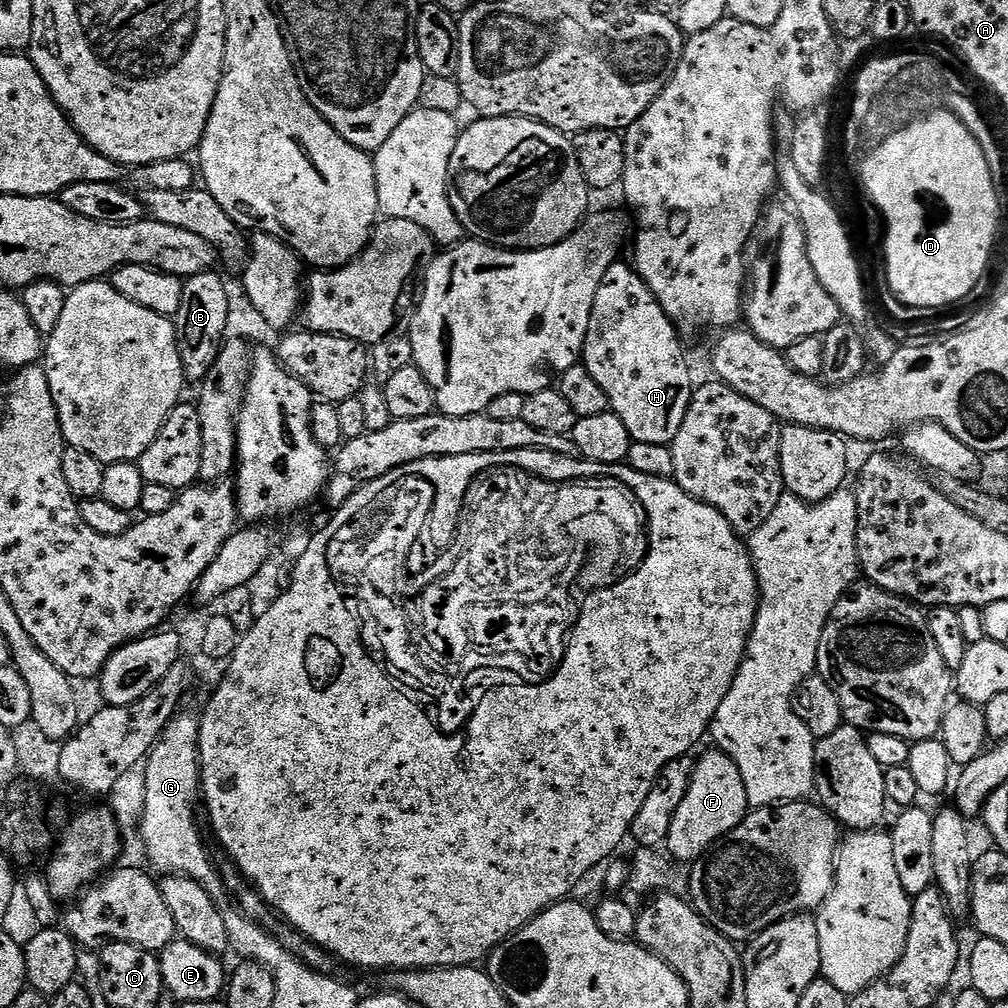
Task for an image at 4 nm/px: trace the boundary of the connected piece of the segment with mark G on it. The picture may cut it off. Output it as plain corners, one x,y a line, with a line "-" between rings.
187,710
181,711
177,714
173,720
164,728
164,733
156,740
156,744
152,747
151,752
148,754
146,763
143,765
145,778
146,778
146,802
144,816
140,820
139,833
140,838
145,842
145,850
148,855
147,863
153,864
154,867
160,871
160,874
171,874
173,876
185,876
190,878
194,882
198,882
198,886
202,886
202,890
206,890
206,894
210,894
210,898
215,904
221,906
227,905
228,896
224,893
224,880
216,873
216,868
212,865
212,860
208,857
208,850
204,846
204,840
200,837
200,830
196,826
196,804
198,808
198,797
201,795
202,789
200,787
200,717
194,711
187,712

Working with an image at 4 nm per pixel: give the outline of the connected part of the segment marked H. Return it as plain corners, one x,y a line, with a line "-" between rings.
614,263
610,270
606,270
606,278
602,278
598,294
594,294
594,310
590,314
582,362
586,370
590,370
594,382
602,386
610,411
622,420
633,441
671,445
692,401
692,372
688,369
688,360
684,357
683,346
680,345
681,333
672,319
664,313
635,267
631,263
624,263

